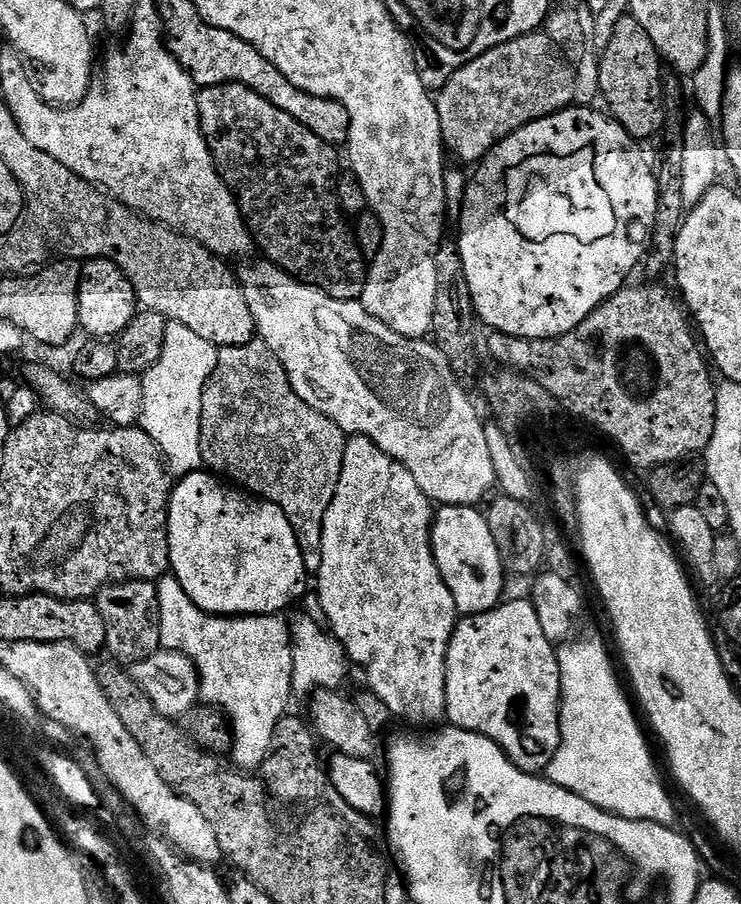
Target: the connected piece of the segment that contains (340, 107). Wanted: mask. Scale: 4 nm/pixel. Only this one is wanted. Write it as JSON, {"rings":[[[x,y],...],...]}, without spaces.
{"rings":[[[214,26],[214,38],[216,38],[216,44],[214,46],[210,46],[210,62],[208,62],[208,58],[206,58],[206,62],[202,64],[202,72],[210,72],[210,86],[215,86],[218,84],[245,84],[247,88],[252,88],[255,90],[255,92],[261,92],[262,95],[268,97],[268,101],[273,104],[274,106],[278,106],[282,110],[286,110],[286,114],[290,114],[291,116],[294,117],[298,122],[302,122],[308,129],[313,132],[314,134],[318,134],[322,139],[327,142],[328,144],[335,144],[337,146],[343,146],[344,143],[347,142],[348,139],[351,138],[352,136],[352,112],[347,103],[342,100],[330,100],[322,96],[311,96],[306,89],[300,87],[299,84],[296,83],[295,80],[287,77],[284,75],[283,72],[280,71],[280,68],[278,65],[276,65],[275,62],[271,61],[268,59],[267,56],[264,55],[263,52],[260,51],[260,49],[255,48],[254,45],[252,45],[250,42],[246,42],[244,39],[242,39],[241,36],[235,36],[234,33],[228,32],[225,28],[217,28]]]}

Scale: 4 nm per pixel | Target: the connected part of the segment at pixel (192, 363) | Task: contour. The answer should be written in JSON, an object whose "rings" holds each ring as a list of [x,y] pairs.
{"rings":[[[167,321],[164,345],[158,356],[160,360],[152,370],[155,386],[154,389],[149,389],[148,397],[144,399],[143,415],[137,419],[136,424],[144,433],[148,433],[154,438],[161,453],[167,458],[169,467],[177,473],[180,471],[180,474],[199,471],[202,466],[200,462],[202,460],[202,424],[206,406],[205,392],[212,376],[214,375],[214,380],[220,368],[217,361],[219,358],[221,360],[222,356],[221,353],[219,356],[217,352],[220,352],[217,345],[192,328],[186,327],[183,321]]]}

